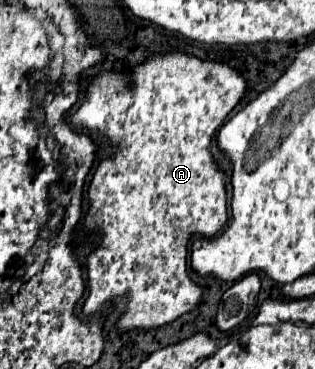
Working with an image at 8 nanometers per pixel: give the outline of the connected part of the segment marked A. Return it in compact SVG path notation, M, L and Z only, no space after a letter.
M170 52L170 54L154 54L148 58L148 62L142 62L140 66L136 66L130 74L120 74L120 72L102 72L98 78L92 80L86 100L82 102L82 106L72 114L72 124L74 126L82 126L88 128L92 134L104 134L110 144L116 148L116 154L112 158L106 158L98 164L96 174L92 178L90 184L90 202L92 202L92 210L100 210L102 212L102 242L92 244L92 252L88 256L88 300L84 304L84 314L94 314L98 312L100 306L108 304L108 300L114 300L118 296L128 296L128 312L120 316L118 320L118 328L120 330L130 330L130 328L156 328L162 326L166 322L176 320L178 316L182 316L184 312L190 312L202 298L202 288L198 284L194 284L190 280L188 274L188 260L186 260L186 250L188 250L188 242L192 236L200 234L200 236L214 236L218 234L224 224L228 222L228 208L226 208L226 190L224 190L224 174L216 168L212 154L210 154L210 144L212 144L212 136L220 130L220 126L224 124L226 116L232 112L232 108L238 104L238 100L244 96L246 92L246 80L242 78L240 72L236 72L234 68L222 64L222 62L204 62L198 60L194 56L182 54L182 52Z

